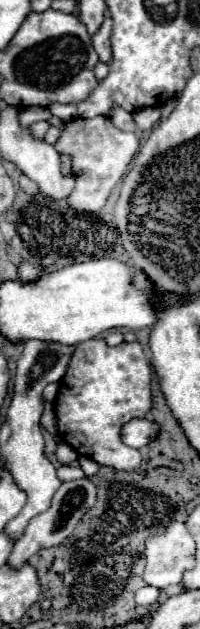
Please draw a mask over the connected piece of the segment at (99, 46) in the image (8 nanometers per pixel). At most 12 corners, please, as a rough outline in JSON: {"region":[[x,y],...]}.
{"region":[[104,19],[92,37],[102,63],[112,61],[110,29],[112,19]]}

